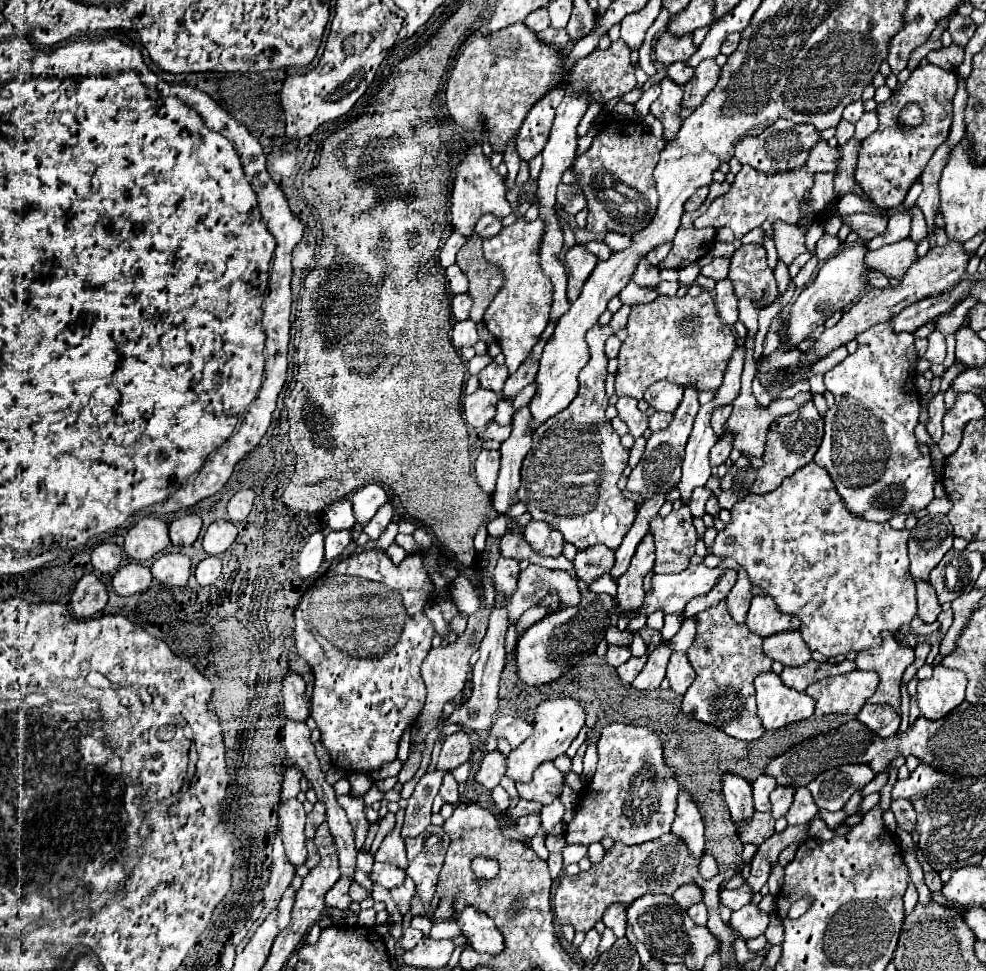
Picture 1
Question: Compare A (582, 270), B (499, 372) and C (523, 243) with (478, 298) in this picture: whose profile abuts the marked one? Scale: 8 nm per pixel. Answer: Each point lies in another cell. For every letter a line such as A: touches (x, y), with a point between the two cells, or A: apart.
A: apart
B: apart
C: touches (498, 269)

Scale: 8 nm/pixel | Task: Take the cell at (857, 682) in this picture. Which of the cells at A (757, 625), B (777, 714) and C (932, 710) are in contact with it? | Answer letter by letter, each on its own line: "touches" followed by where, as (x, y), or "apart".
A: apart
B: touches (813, 700)
C: apart

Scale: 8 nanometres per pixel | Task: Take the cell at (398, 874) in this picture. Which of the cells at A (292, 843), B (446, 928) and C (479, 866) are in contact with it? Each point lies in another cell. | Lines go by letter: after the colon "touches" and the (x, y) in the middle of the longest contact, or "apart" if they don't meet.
A: apart
B: apart
C: apart

